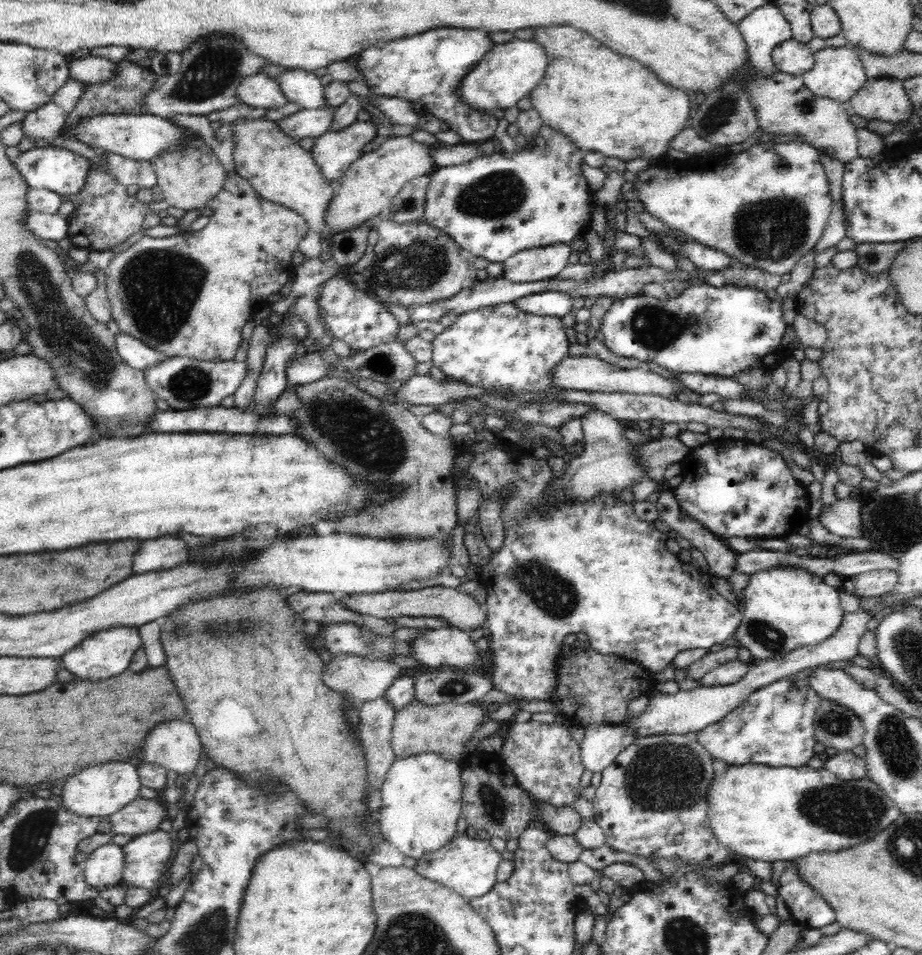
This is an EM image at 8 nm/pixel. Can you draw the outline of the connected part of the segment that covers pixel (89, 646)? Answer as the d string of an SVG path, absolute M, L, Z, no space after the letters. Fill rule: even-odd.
M115 625L114 628L98 630L86 637L76 648L61 656L61 664L70 670L76 678L102 681L121 675L130 664L134 653L142 646L138 627L133 625Z

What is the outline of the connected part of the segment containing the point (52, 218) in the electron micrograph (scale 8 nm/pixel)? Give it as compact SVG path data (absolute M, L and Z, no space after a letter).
M29 208L25 227L42 240L61 241L69 236L69 221L58 213L49 215Z

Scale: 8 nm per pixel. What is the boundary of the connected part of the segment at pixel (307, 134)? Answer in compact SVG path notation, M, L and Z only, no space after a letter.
M300 109L279 121L279 127L286 136L299 141L302 138L318 138L329 131L333 119L333 109Z

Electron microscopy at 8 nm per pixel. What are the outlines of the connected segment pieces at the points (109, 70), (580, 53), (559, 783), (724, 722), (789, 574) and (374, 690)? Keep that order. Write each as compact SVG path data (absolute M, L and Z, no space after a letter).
M87 54L71 58L68 63L69 77L82 85L102 84L114 78L115 62L106 57Z
M570 25L533 29L531 40L541 44L547 56L544 78L529 94L534 110L539 112L543 120L543 126L557 129L584 151L599 152L605 157L619 158L624 162L634 159L655 162L660 156L666 155L670 140L678 136L678 132L686 128L690 120L690 100L684 89L666 86L656 77L655 72L640 66L636 60L616 52L598 54L603 45L586 32Z
M533 719L527 722L517 722L509 724L503 737L503 745L498 753L500 762L512 769L518 786L536 802L547 803L552 806L574 806L585 788L580 786L582 775L587 769L582 762L582 751L577 742L570 735L570 728L566 724L542 723Z
M786 677L777 680L764 688L759 688L748 695L732 712L722 717L722 720L709 724L698 731L697 741L706 749L706 754L712 760L723 761L731 767L754 764L772 768L804 768L808 767L810 758L814 756L814 712L818 710L822 697L808 685L805 679L796 681Z
M774 566L752 572L742 591L745 608L734 638L750 650L754 661L786 656L804 646L816 646L828 640L844 620L838 588L829 586L823 577L814 576L803 568Z
M336 654L336 656L332 656L327 665L324 664L322 678L330 690L341 695L349 693L349 696L353 696L354 700L363 704L368 700L376 700L383 696L394 680L400 677L401 669L396 663L386 660L372 660L357 654Z

